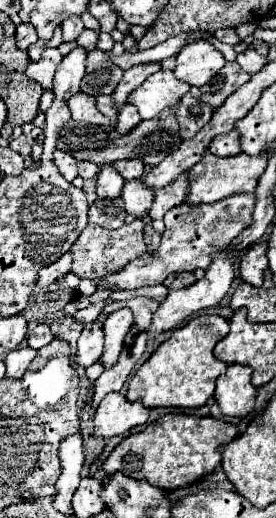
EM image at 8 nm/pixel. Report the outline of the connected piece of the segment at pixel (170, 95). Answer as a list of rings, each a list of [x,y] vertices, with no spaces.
[[[161,69],[153,73],[143,85],[129,93],[127,103],[135,105],[143,119],[153,119],[157,113],[167,109],[169,105],[179,103],[179,99],[191,87],[183,81],[177,81],[175,73],[169,69]]]

